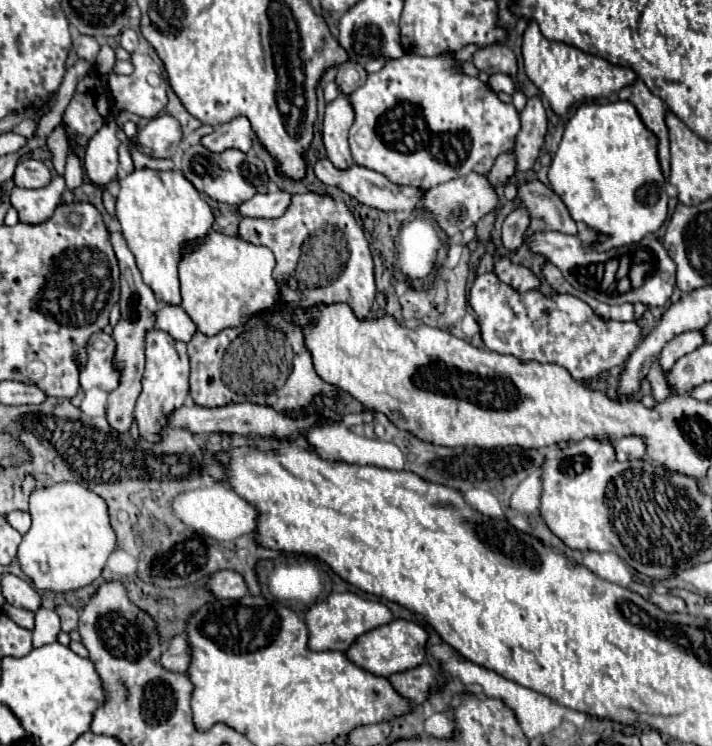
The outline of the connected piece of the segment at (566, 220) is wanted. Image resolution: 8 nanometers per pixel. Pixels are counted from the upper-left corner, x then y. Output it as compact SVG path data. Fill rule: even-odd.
M532 181L532 183L520 185L518 195L532 217L526 235L534 233L534 231L542 231L542 229L578 235L576 223L570 217L566 205L550 187L542 185L540 181Z

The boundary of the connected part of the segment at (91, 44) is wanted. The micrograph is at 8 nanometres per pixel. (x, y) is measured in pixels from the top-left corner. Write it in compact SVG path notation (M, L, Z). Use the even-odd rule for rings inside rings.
M78 35L78 37L74 39L74 51L78 53L80 59L86 59L86 61L90 61L90 63L96 61L100 47L102 47L102 45L100 45L96 39L88 37L88 35Z

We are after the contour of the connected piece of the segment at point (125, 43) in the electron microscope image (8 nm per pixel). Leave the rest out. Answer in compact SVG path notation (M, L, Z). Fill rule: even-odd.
M126 29L126 31L122 33L122 37L120 37L120 45L122 45L126 51L134 53L134 51L138 49L138 35L136 35L132 29Z

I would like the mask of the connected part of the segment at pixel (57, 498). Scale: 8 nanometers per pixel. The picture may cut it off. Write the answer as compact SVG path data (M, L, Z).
M58 483L48 489L38 489L30 495L30 515L32 515L32 527L22 537L22 543L18 547L18 563L22 571L34 581L36 589L66 593L86 587L102 575L102 569L110 553L116 549L118 541L110 525L108 505L104 499L100 499L100 495L88 491L86 487L80 487L78 483Z

